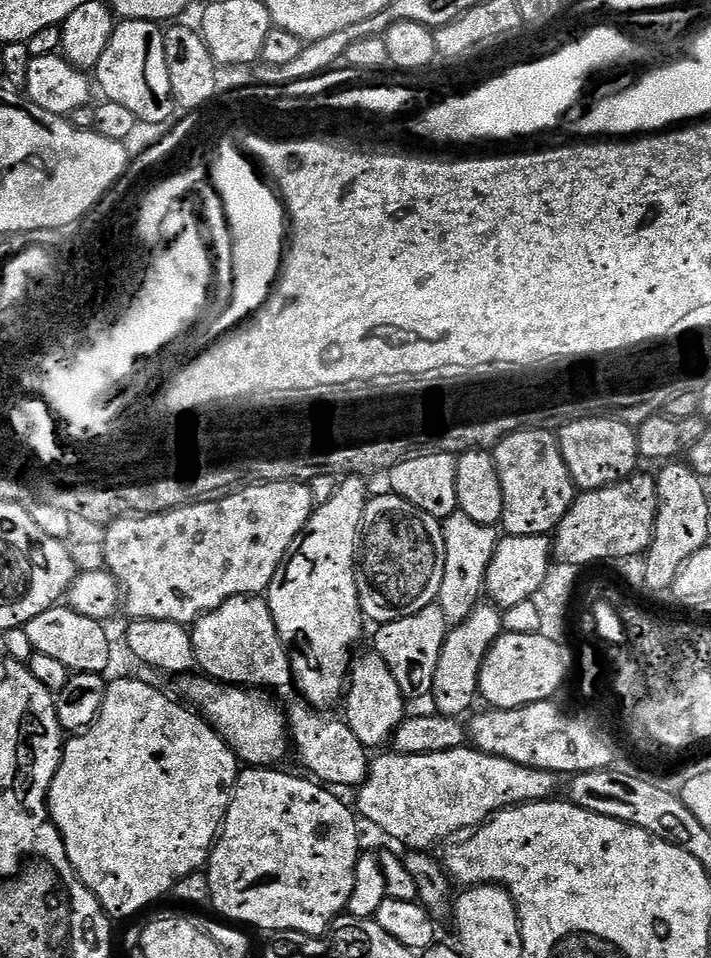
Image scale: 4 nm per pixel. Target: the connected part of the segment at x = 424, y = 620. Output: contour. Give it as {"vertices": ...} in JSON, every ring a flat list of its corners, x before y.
{"vertices":[[434,603,426,610,418,610,418,614,392,620,389,624,379,625,375,629,377,632,374,651,383,658,386,666,390,666,405,697,427,697,431,693,434,670,438,670,438,658,442,654,444,639,450,631,449,617,440,607,439,603]]}

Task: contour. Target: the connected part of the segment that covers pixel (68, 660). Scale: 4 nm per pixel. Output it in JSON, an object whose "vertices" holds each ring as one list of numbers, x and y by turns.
{"vertices":[[55,606,45,613,31,618,24,625,26,638,30,638,30,646,34,646,36,652,47,654,49,658,62,662,69,673,74,672,98,672,107,673,108,663,112,660,112,644,108,641,108,632,101,621,94,618,85,618,73,608,67,606]]}

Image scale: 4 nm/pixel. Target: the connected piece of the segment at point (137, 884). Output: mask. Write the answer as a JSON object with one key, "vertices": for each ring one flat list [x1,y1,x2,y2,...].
{"vertices":[[128,676,122,677,121,680,113,679,108,685,106,698,102,702,102,710,98,710,95,722,83,732,67,737,60,765,48,791,48,814,56,823,56,829,60,832,61,838,64,839,70,866,74,866,80,881,96,895,97,902,104,907,109,917,117,921,150,907,155,900,162,899,167,892,169,895,175,889,176,883,186,878,186,874,199,872,207,865,212,845,216,843,216,838,220,835,220,827,224,824,232,801,232,790,236,786,238,775,238,759,235,753,228,748,227,741,202,715,197,714,191,707,180,704,175,704,166,693,159,692,154,685,147,684,144,680,131,680]]}

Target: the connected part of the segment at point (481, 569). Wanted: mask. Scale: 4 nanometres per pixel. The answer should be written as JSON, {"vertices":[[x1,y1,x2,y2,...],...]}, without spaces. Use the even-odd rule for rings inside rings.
{"vertices":[[457,511,443,521,444,545,446,546,446,570,442,574,441,593,453,592,456,595,456,609,450,612,451,619,459,622,465,620,473,608,481,603,484,592,484,578,490,558,496,549,498,532,496,528,482,526,474,518]]}

